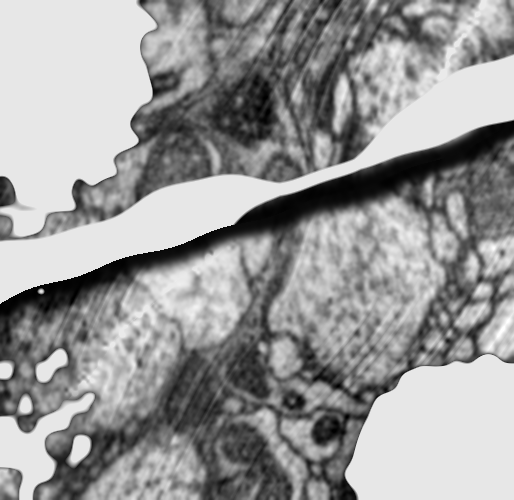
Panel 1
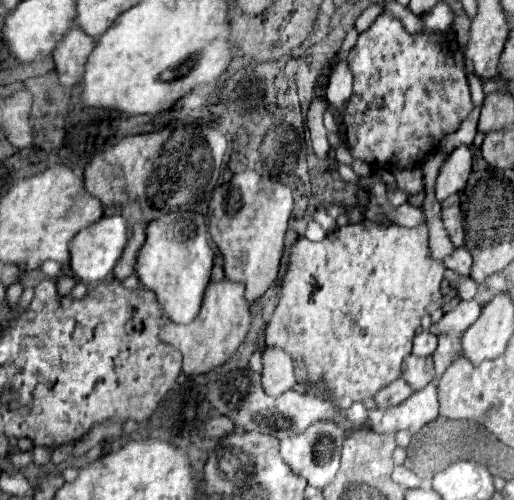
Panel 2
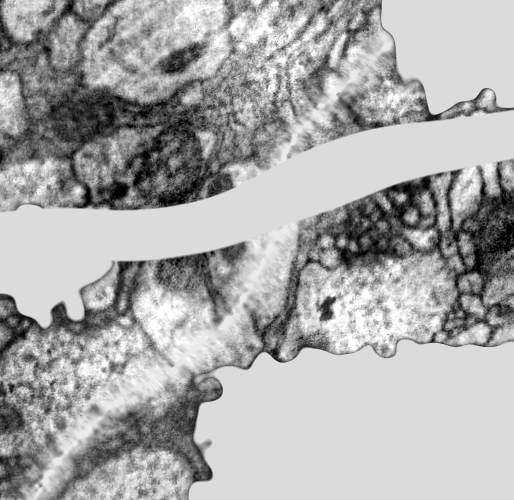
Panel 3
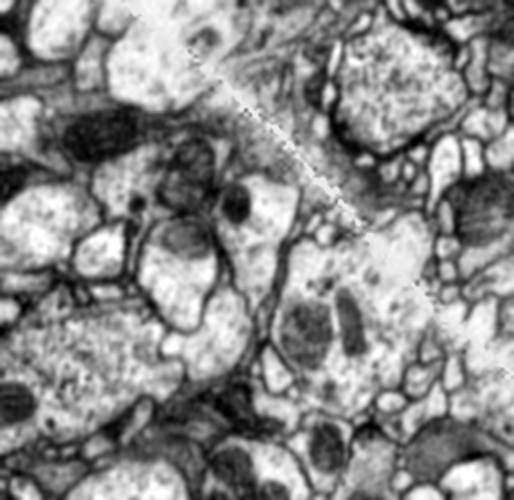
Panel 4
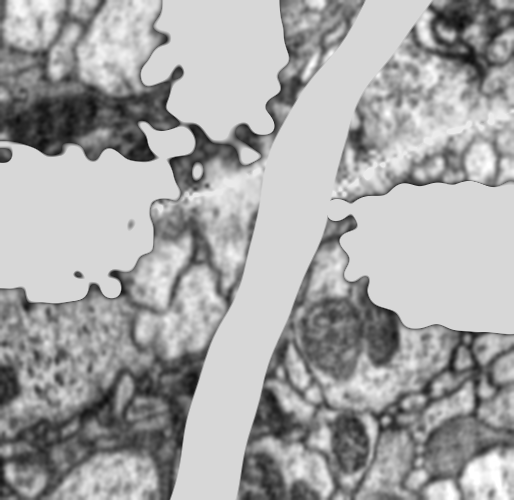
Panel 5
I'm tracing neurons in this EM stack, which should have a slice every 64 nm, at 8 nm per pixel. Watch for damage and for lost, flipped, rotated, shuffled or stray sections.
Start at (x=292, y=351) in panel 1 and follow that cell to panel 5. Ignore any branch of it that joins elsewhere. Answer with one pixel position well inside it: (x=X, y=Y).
(x=301, y=378)

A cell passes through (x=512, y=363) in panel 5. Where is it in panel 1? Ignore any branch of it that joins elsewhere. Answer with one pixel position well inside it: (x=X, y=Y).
(x=499, y=339)

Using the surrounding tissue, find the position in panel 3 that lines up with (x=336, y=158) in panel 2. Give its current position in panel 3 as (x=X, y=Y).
(x=338, y=125)

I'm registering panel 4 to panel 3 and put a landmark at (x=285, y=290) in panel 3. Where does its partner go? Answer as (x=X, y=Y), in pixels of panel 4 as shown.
(x=278, y=269)

